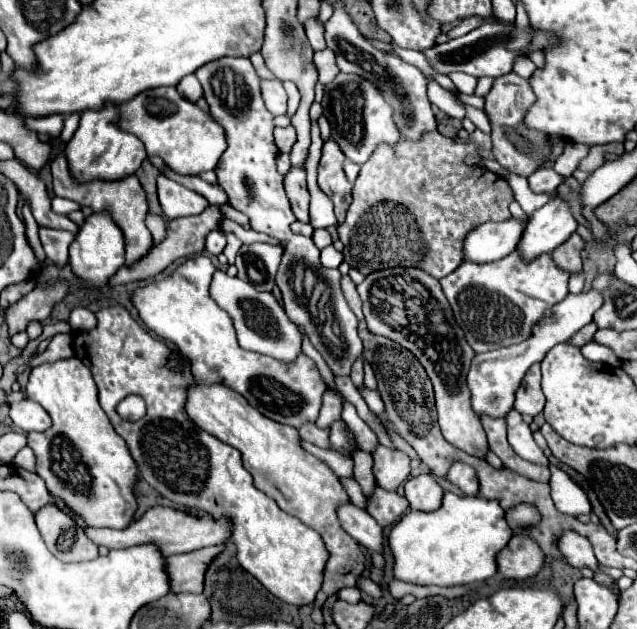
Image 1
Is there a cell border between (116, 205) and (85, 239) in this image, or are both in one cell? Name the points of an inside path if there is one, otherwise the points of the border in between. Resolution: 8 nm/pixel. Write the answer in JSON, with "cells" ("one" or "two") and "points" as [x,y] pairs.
{"cells":"two","points":[[94,212],[108,211],[113,216],[115,223],[123,231],[125,236],[126,264]]}

